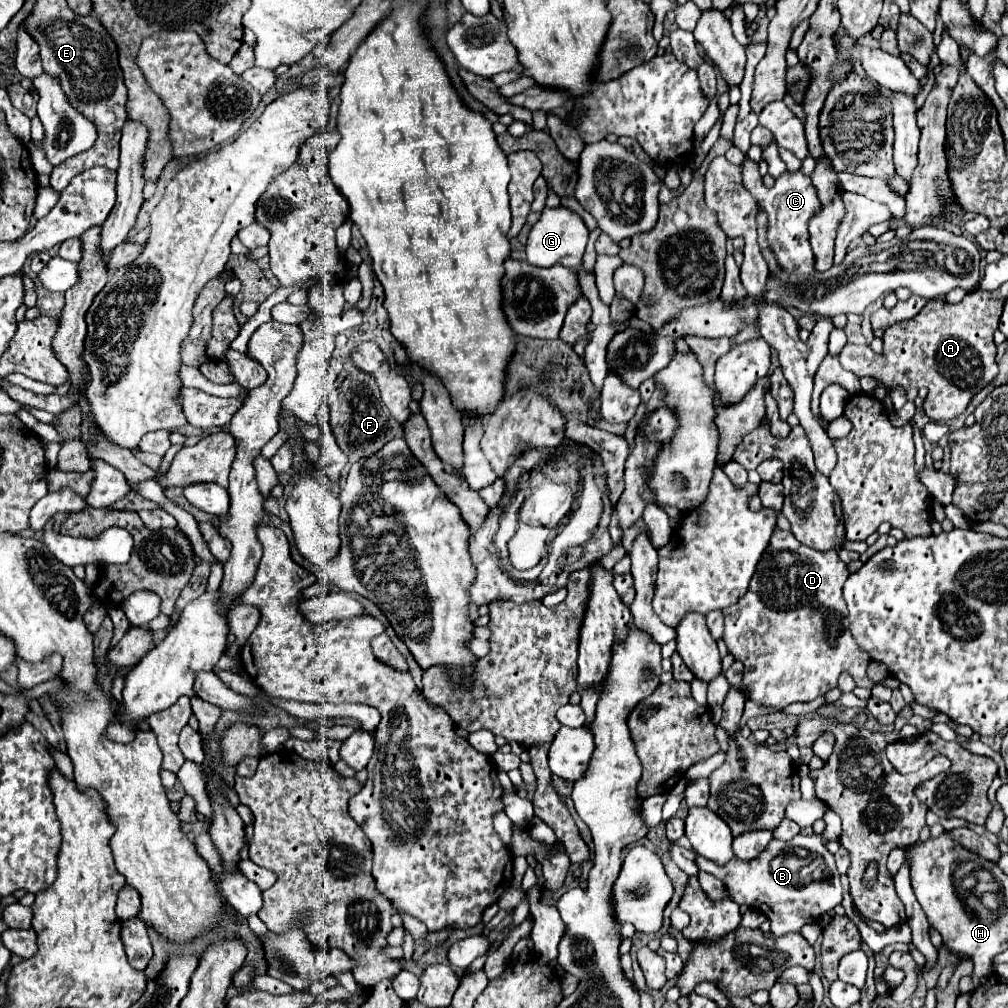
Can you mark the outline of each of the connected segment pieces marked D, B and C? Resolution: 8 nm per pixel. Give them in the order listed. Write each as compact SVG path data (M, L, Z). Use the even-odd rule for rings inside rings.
M781 529L775 531L759 567L751 579L751 587L735 607L727 607L725 615L725 633L723 641L729 653L745 665L743 685L747 689L747 697L763 707L783 709L795 701L811 701L829 689L837 687L839 675L845 671L853 675L857 687L872 689L871 695L889 702L892 690L876 684L867 677L869 655L855 647L855 639L849 633L847 607L841 597L843 583L847 581L849 571L847 565L837 557L837 551L817 551L799 543L793 533L785 533Z
M799 833L791 841L771 839L759 857L749 861L733 859L727 863L727 867L719 867L699 855L695 857L695 863L699 869L725 881L725 887L739 905L749 905L751 909L759 909L765 917L769 917L773 935L785 935L799 931L807 923L815 923L843 899L835 857L829 853L819 835L807 837Z
M749 157L741 163L741 175L745 189L755 197L757 205L769 215L767 221L767 241L771 245L773 255L777 257L777 263L787 275L811 275L815 273L815 255L809 243L809 221L819 213L819 199L817 191L809 177L805 177L801 171L789 173L785 171L773 185L773 189L767 189L759 175L759 165L751 161Z

